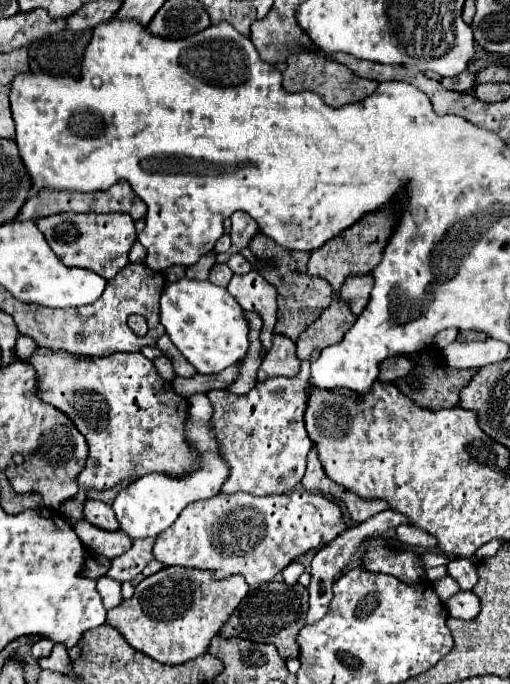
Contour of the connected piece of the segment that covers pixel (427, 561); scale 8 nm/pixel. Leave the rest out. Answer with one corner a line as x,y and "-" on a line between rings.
422,553
420,561
424,567
438,567
438,565
446,565
450,559
446,555
440,555
440,553
438,555
436,553

